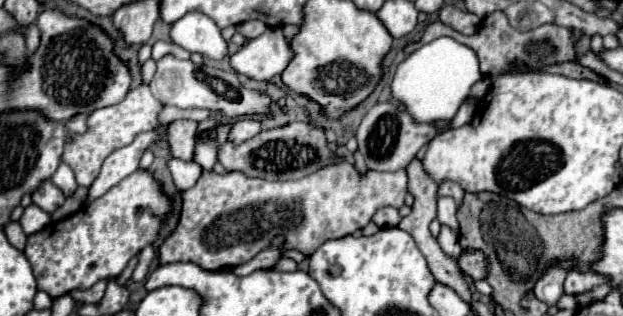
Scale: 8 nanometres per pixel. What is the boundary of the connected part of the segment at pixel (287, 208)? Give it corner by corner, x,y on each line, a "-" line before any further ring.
347,161
323,167
303,179
295,181
265,181
259,177
247,177
243,173
207,173
203,171
201,179
195,187
183,191
183,209
181,219
171,237
161,245
161,263
195,263
201,269
217,271
223,267
237,267
253,259
259,251
269,247
275,235
285,235
287,249
299,249
305,255
311,255
319,245
329,239
341,239
345,235
353,235
355,231
363,229
373,213
381,207
395,207
403,205
407,195
407,173
383,173
383,171
367,171
359,175
355,167

